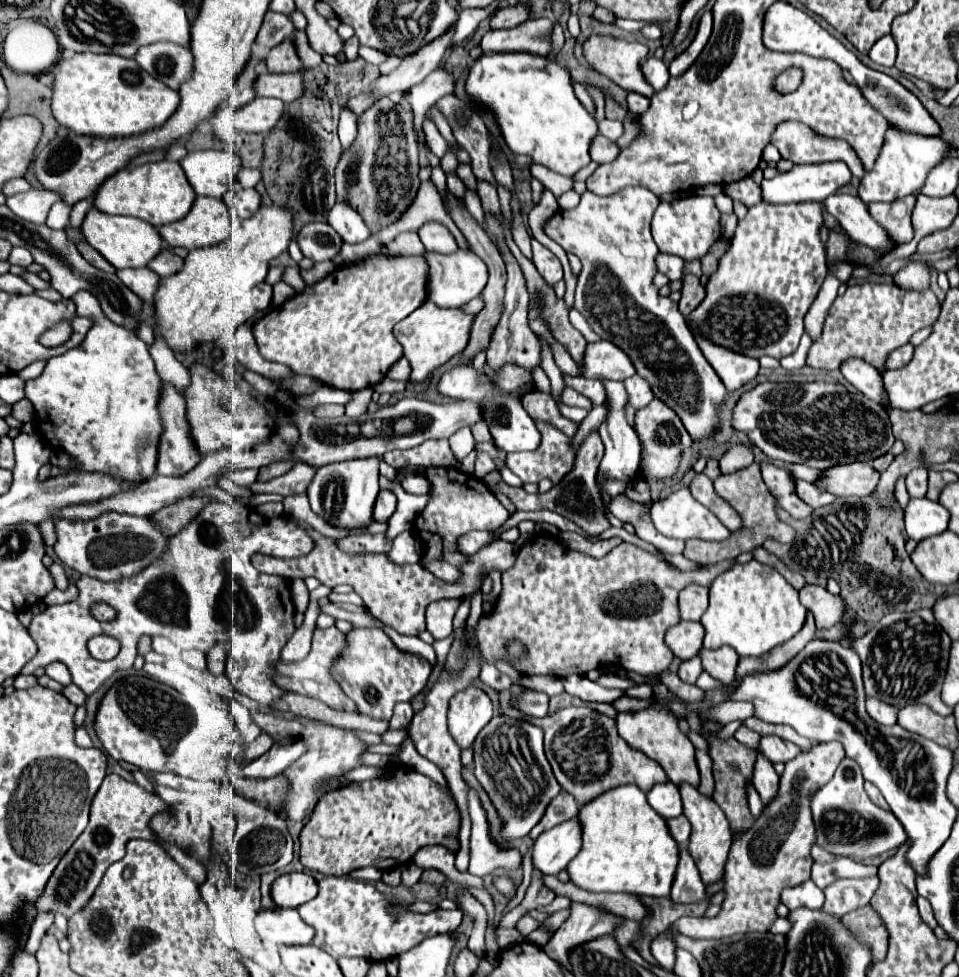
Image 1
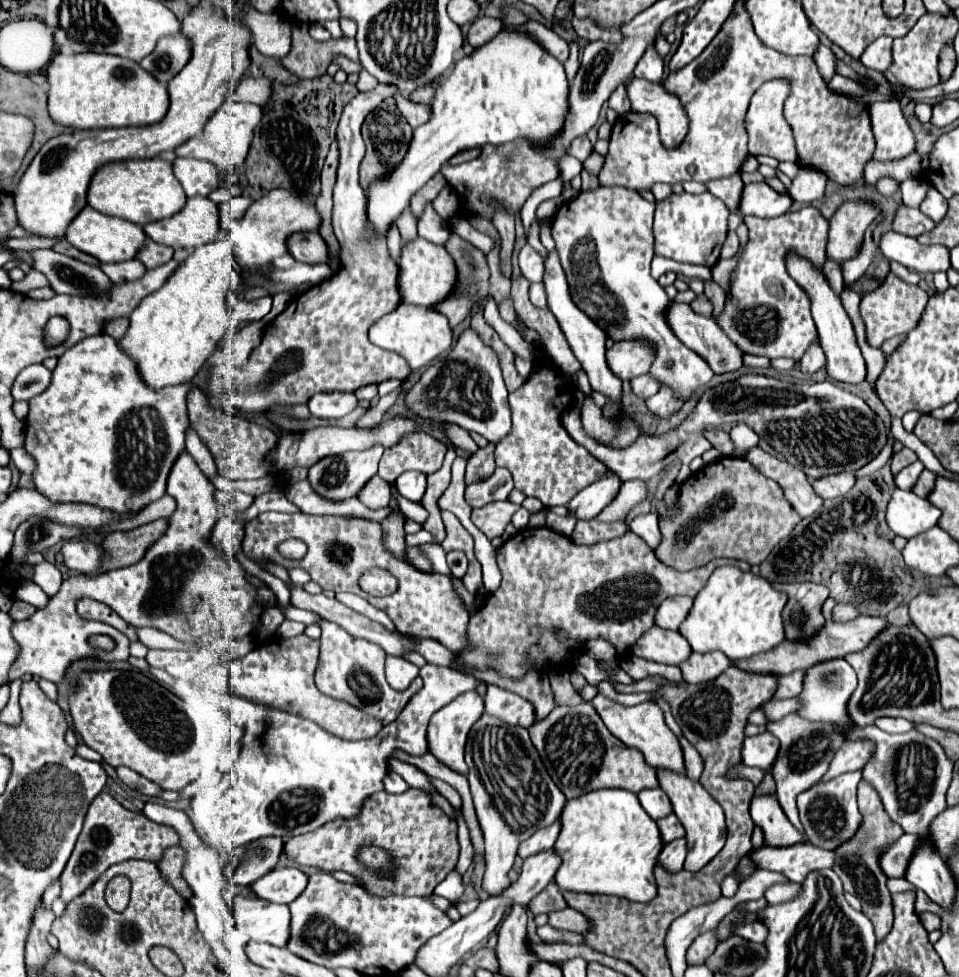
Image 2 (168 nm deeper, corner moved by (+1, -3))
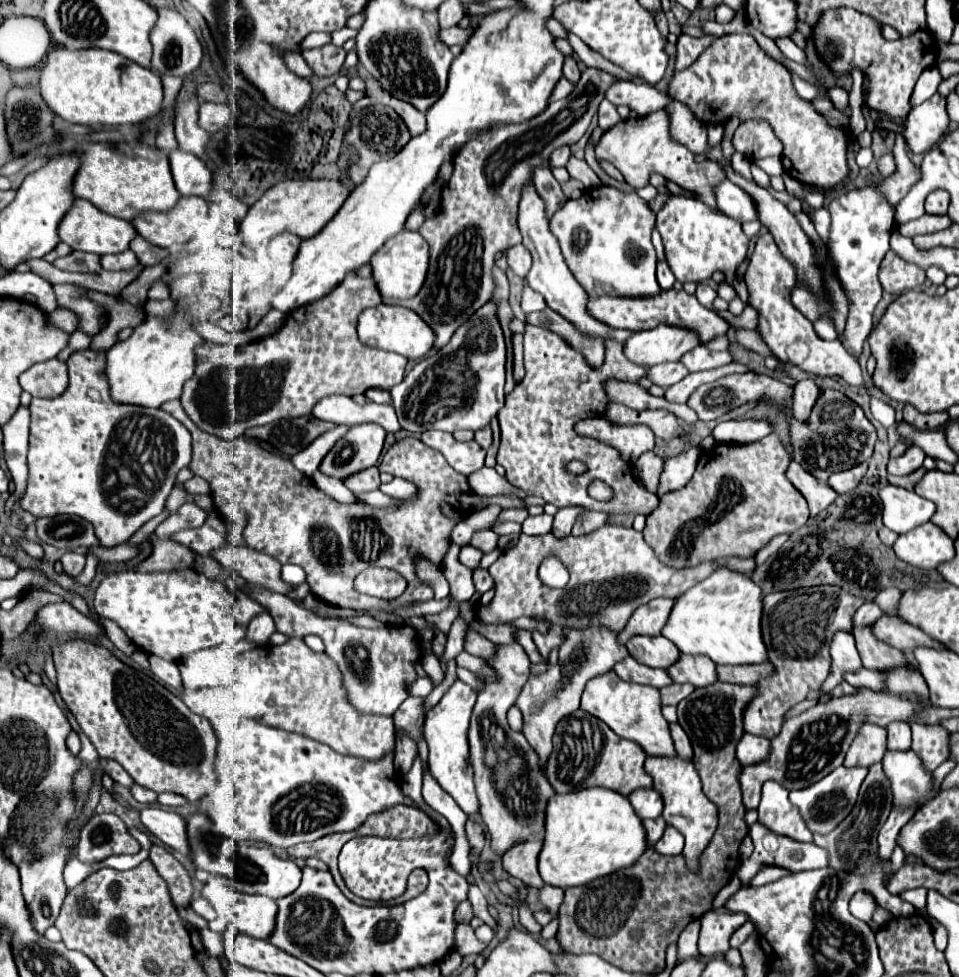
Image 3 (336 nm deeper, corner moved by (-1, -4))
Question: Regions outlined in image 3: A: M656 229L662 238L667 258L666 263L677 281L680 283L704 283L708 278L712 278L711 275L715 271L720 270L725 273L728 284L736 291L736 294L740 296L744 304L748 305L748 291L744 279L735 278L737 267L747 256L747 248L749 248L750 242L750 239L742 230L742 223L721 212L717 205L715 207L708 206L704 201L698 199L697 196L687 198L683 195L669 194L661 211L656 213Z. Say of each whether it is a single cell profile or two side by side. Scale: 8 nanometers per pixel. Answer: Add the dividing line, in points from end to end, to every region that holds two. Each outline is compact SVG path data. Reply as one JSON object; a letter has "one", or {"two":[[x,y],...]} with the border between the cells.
{"A":"one"}

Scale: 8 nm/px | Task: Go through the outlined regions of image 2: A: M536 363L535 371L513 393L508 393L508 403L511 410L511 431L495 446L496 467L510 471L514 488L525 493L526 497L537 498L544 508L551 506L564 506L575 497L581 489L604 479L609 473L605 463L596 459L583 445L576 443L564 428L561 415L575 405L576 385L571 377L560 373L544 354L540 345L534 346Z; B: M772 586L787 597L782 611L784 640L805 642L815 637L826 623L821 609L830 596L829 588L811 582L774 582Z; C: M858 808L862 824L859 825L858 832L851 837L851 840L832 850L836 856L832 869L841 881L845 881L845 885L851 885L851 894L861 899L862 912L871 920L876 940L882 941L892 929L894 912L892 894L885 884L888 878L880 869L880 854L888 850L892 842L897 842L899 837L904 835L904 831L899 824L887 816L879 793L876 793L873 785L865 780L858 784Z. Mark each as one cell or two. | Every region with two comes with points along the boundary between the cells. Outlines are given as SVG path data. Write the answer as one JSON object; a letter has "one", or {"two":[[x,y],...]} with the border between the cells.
{"A":"one","B":"one","C":"one"}

